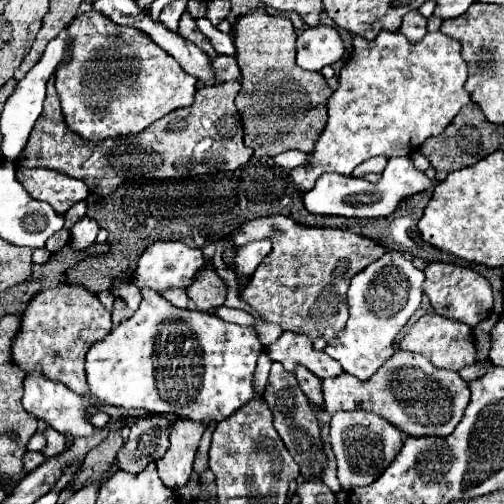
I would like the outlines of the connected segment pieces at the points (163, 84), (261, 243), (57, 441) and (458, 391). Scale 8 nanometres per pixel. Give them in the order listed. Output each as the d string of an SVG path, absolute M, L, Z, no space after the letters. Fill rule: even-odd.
M92 10L76 16L68 26L68 34L72 34L70 60L62 62L56 70L56 90L68 128L84 140L104 140L142 132L172 110L194 102L198 80L186 74L182 66L142 30L114 24L108 16ZM96 86L106 86L104 92L110 100L92 102L90 88Z
M258 240L258 242L252 242L252 244L246 244L246 246L240 246L236 250L236 256L234 256L234 266L236 266L236 274L244 278L250 278L252 272L258 268L258 264L262 262L262 258L266 254L270 254L270 248L272 248L272 242L268 240Z
M46 428L44 434L46 434L46 446L42 452L46 458L52 458L52 456L66 450L66 438L62 434L56 434L54 428Z
M398 350L392 358L388 358L388 362L380 366L380 372L376 372L368 382L360 382L358 378L352 378L350 374L342 372L340 376L324 378L322 392L324 392L322 410L330 416L342 410L374 412L386 418L390 424L394 424L404 436L416 436L416 438L448 436L462 420L464 408L470 400L468 384L458 376L458 372L436 368L420 354L402 352L402 350Z

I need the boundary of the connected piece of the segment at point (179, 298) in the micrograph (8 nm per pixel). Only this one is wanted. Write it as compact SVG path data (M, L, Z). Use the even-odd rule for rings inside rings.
M170 288L170 290L162 292L162 296L168 302L172 302L174 306L178 306L178 308L186 308L188 306L188 294L186 294L184 288Z

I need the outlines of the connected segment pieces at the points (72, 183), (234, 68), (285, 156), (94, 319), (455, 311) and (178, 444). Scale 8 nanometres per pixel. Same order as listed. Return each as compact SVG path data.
M18 166L16 178L32 198L48 202L58 214L64 214L72 204L88 196L88 188L84 182L68 178L58 170L48 170L48 168L28 170L24 166Z
M216 56L212 60L212 68L216 72L218 82L226 82L226 80L238 80L240 78L240 68L234 60L234 56Z
M288 150L288 152L282 152L280 156L274 156L274 162L282 168L298 168L298 166L306 166L308 162L308 154L300 152L300 150Z
M66 282L48 290L40 290L22 312L20 330L12 342L12 364L16 364L26 374L38 370L48 380L62 382L64 386L68 386L78 394L88 394L84 356L94 342L102 340L110 332L110 328L112 328L112 316L108 310L104 310L104 304L98 300L98 294L88 294L88 290L80 290L80 286L68 286Z
M432 262L424 268L426 282L424 282L424 292L430 298L430 304L434 312L454 318L458 322L464 322L468 326L476 326L480 320L488 318L492 312L492 288L486 278L482 278L478 272L454 264L444 264L444 262Z
M178 420L170 428L170 448L156 462L160 480L170 490L178 490L188 482L204 430L206 426L200 426L200 422L188 422L188 420Z

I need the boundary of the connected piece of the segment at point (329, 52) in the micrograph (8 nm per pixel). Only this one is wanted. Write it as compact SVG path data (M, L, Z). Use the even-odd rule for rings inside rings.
M314 26L306 28L296 40L296 62L304 70L322 70L344 56L344 42L336 28Z

